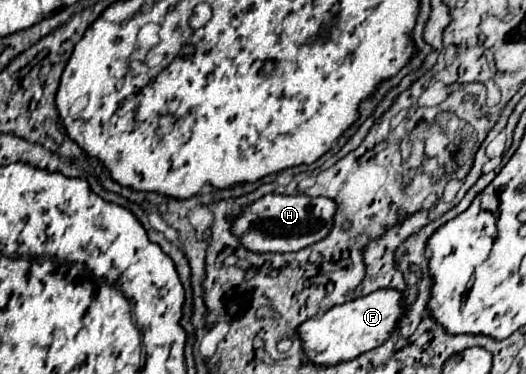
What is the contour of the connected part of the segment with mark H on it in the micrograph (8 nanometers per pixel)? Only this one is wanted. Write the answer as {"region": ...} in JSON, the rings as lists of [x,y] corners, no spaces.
{"region":[[[264,195],[232,223],[232,233],[240,243],[258,253],[286,253],[300,251],[316,241],[322,241],[332,231],[332,221],[336,215],[336,203],[328,197],[308,197],[300,195]]]}

